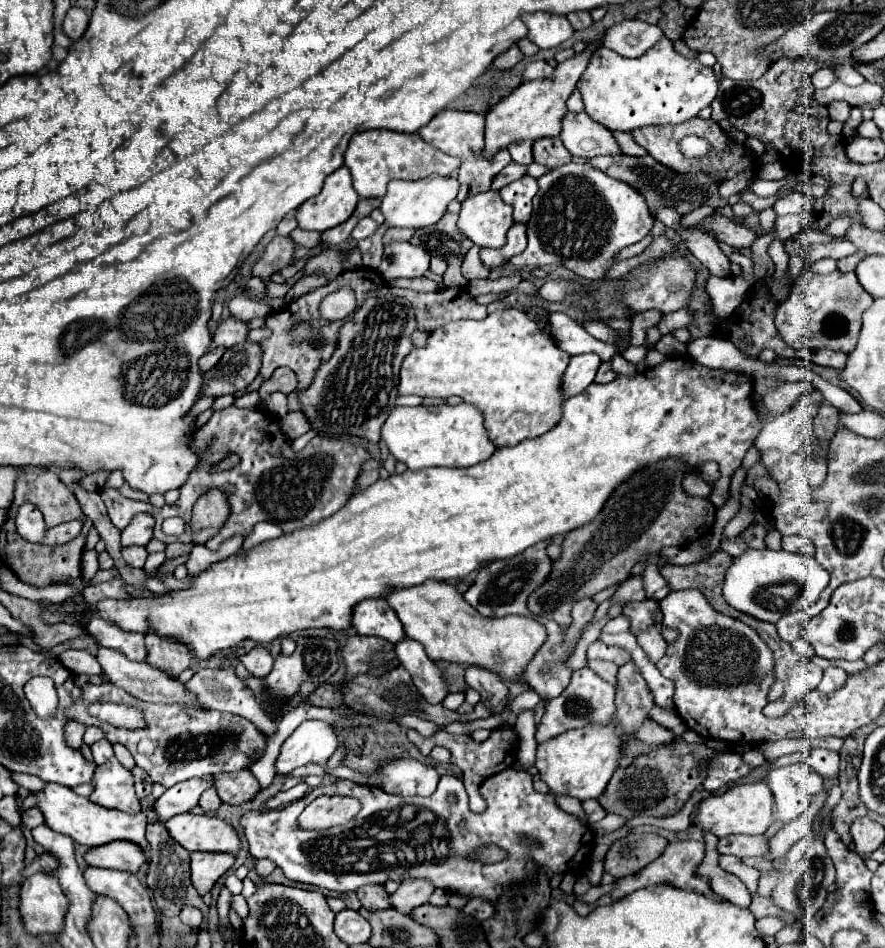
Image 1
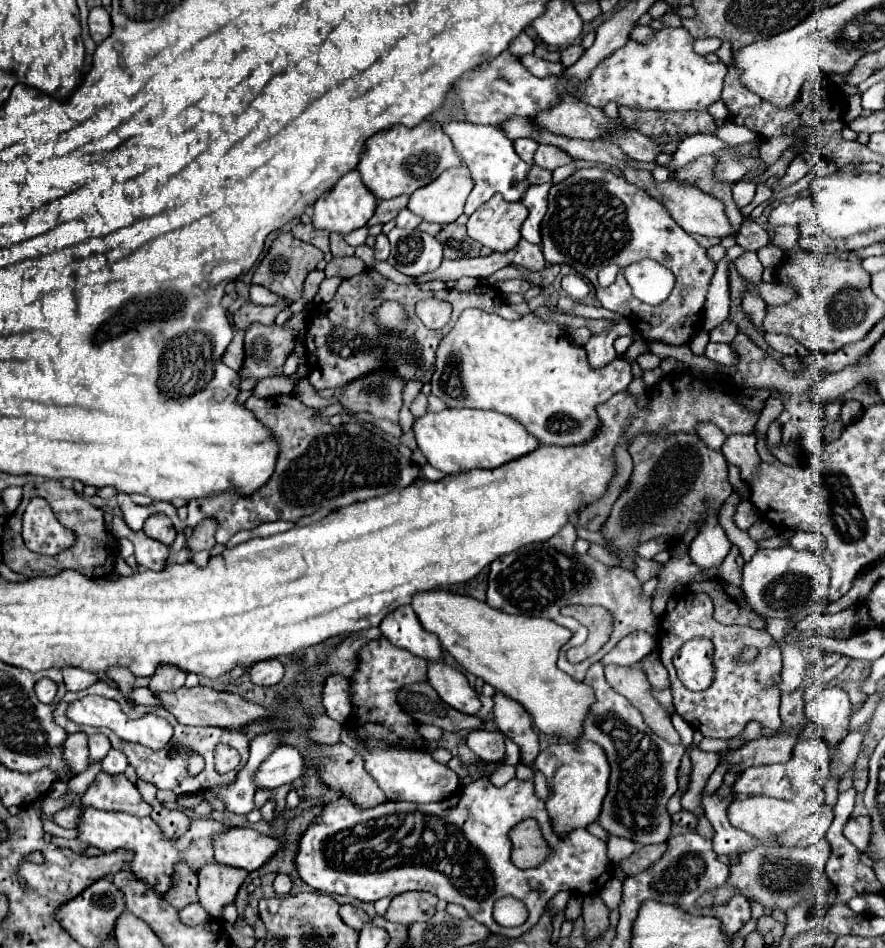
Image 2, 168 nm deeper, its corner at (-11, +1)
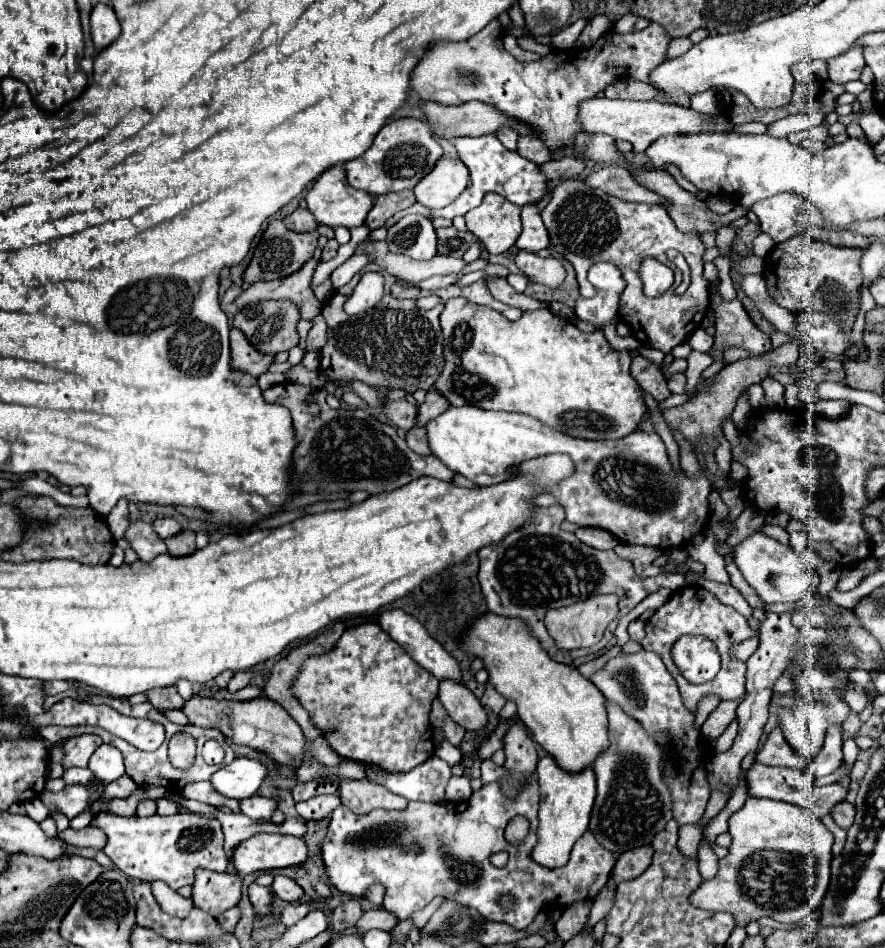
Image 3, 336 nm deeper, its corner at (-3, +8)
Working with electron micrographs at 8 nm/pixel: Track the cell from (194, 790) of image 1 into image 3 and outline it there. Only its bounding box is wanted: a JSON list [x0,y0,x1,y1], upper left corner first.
[240,797,276,823]

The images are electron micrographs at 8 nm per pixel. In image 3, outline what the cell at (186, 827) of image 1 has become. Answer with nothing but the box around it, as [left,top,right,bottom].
[232,833,308,875]

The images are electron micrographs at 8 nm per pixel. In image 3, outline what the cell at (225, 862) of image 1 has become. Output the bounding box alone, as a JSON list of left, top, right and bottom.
[192,869,242,917]

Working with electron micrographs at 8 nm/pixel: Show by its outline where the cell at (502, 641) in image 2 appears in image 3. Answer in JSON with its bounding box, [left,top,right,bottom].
[462,613,608,773]

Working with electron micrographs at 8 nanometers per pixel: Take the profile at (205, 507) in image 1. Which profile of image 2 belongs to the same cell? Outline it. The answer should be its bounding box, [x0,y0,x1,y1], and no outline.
[188,518,216,552]

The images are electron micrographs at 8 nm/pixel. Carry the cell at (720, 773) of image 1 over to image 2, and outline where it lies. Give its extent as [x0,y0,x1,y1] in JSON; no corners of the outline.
[732,764,792,800]

